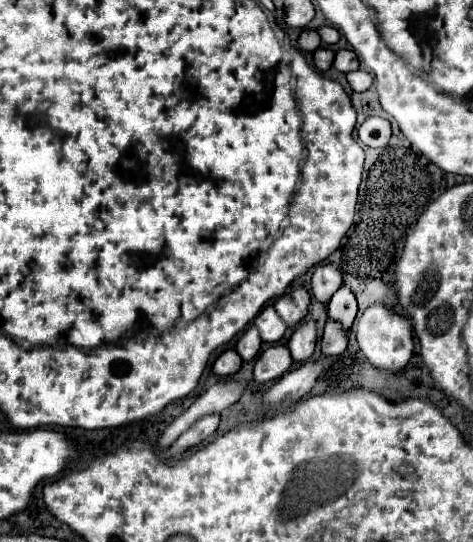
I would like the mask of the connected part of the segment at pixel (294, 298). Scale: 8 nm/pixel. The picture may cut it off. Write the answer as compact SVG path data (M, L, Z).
M293 286L293 288L289 288L289 294L283 294L281 298L277 298L277 302L273 306L275 306L277 314L287 322L287 326L295 328L307 316L309 300L311 300L311 296L303 286Z

